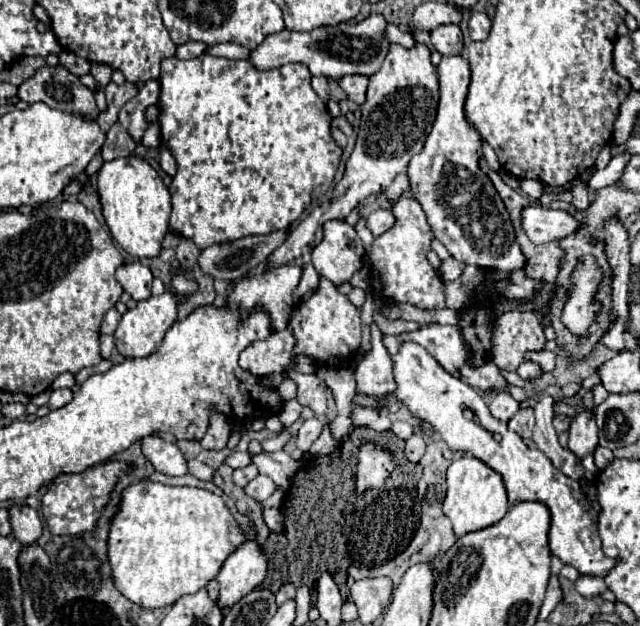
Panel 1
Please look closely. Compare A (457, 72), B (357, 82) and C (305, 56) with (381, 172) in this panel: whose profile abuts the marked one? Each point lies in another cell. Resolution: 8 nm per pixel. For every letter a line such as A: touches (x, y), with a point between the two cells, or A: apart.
A: touches (432, 123)
B: touches (365, 92)
C: touches (382, 63)

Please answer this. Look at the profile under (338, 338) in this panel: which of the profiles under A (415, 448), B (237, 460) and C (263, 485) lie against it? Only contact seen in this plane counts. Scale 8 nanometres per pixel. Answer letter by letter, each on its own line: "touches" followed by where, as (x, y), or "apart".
A: apart
B: apart
C: apart

